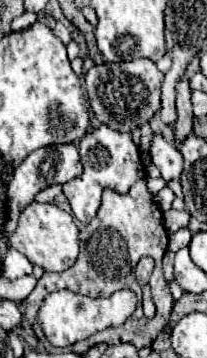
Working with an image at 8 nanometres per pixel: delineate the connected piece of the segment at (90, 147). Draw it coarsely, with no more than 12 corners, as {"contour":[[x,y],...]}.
{"contour":[[104,124],[78,142],[84,172],[64,184],[86,224],[106,188],[146,176],[132,136]]}

